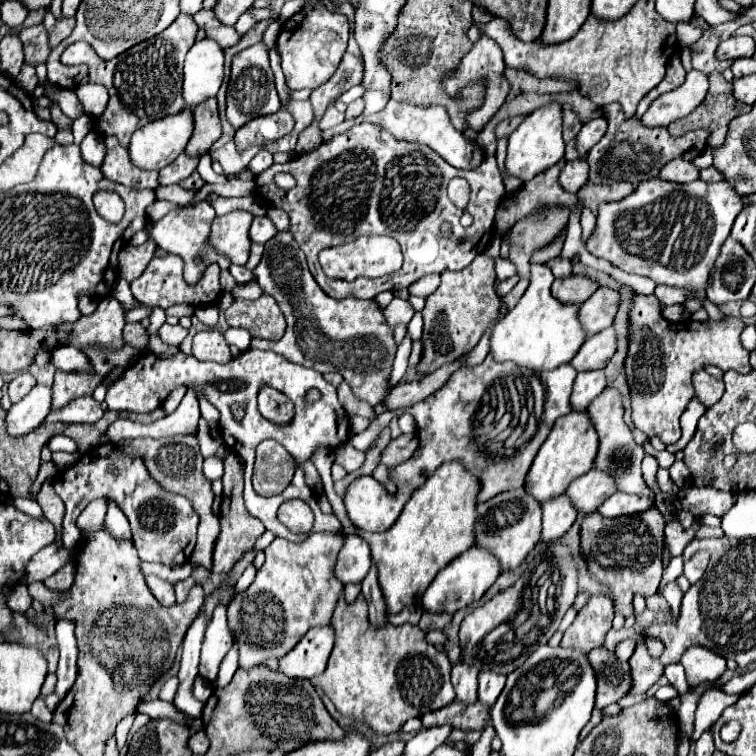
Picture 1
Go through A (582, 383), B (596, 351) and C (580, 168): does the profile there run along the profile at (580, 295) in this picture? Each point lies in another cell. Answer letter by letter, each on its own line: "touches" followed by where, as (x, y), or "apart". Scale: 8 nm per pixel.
A: apart
B: apart
C: apart

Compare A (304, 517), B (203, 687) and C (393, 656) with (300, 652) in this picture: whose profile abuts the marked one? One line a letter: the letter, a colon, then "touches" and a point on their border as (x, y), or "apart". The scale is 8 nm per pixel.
A: apart
B: apart
C: touches (330, 652)

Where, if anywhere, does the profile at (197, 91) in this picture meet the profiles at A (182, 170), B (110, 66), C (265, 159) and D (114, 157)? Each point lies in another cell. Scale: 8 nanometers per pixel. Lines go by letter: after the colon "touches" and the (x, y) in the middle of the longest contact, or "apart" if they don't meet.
A: apart
B: touches (182, 74)
C: apart
D: apart

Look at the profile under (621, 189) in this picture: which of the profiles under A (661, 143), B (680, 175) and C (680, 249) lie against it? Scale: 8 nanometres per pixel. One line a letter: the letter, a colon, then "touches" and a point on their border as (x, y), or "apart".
A: touches (612, 182)
B: apart
C: touches (614, 201)

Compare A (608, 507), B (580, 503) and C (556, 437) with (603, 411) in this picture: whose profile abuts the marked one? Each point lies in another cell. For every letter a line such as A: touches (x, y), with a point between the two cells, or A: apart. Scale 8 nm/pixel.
A: touches (635, 494)
B: touches (607, 473)
C: touches (597, 436)

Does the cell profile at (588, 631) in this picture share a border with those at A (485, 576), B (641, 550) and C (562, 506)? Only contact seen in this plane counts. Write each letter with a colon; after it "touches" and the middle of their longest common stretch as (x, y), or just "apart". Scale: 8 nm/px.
A: apart
B: touches (611, 600)
C: apart

